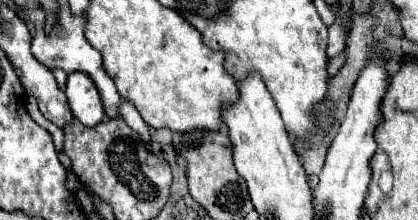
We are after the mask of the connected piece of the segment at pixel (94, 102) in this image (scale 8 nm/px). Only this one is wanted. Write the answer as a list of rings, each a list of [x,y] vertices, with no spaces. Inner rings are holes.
[[[82,71],[70,73],[64,93],[68,97],[68,105],[74,117],[80,123],[84,123],[86,127],[94,127],[96,123],[104,121],[106,113],[102,107],[102,99],[88,73],[82,73]]]

